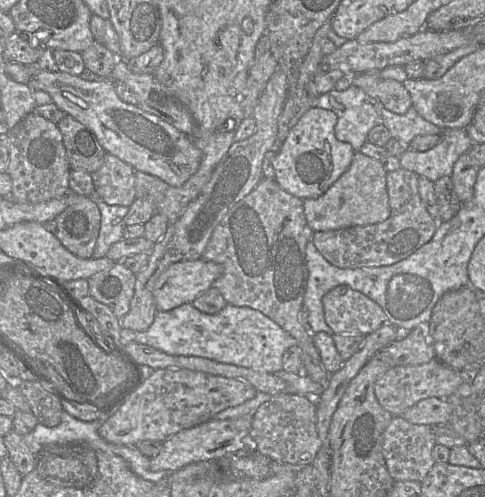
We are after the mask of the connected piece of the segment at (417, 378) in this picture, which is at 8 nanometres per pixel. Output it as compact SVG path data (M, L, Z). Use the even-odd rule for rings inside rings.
M438 359L418 365L401 365L390 368L374 385L380 405L393 416L400 416L419 401L429 398L447 399L469 377L444 365Z

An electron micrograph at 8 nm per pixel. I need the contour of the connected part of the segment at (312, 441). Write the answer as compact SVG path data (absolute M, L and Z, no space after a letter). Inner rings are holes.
M290 393L274 395L260 405L253 415L247 447L254 449L274 462L294 467L312 464L322 446L316 424L314 398Z

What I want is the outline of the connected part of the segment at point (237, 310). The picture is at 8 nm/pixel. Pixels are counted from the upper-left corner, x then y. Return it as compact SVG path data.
M191 303L157 311L151 326L137 332L132 342L152 346L170 355L203 357L266 373L283 370L284 352L297 343L278 324L253 308L226 304L218 313L206 314Z

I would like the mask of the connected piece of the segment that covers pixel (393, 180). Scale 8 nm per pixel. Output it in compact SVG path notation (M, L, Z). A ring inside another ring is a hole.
M403 168L387 172L386 187L391 209L389 217L376 224L314 231L312 241L317 250L329 263L339 268L388 266L409 257L432 239L439 223L422 203L418 179L418 174Z

